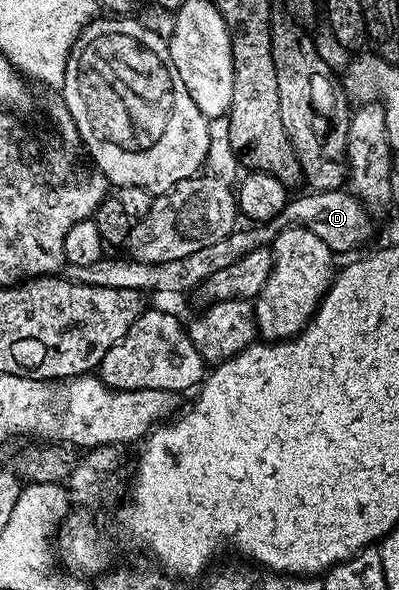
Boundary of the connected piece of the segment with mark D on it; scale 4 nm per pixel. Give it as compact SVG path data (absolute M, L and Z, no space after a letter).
M336 189L334 191L306 192L306 195L289 199L286 207L274 218L255 223L248 228L235 229L230 235L218 242L204 246L182 259L170 262L144 263L135 258L100 257L94 264L79 266L66 262L60 271L61 279L75 284L106 286L116 289L134 289L139 292L154 290L164 294L182 294L200 282L209 281L218 270L234 265L239 258L252 253L254 249L269 247L276 240L281 230L290 227L303 227L318 235L322 242L334 254L350 252L364 243L372 232L369 211L349 191Z

